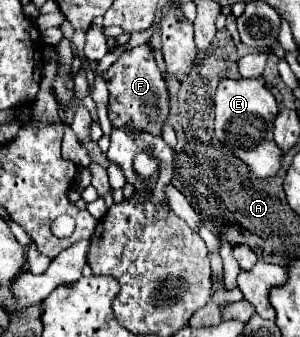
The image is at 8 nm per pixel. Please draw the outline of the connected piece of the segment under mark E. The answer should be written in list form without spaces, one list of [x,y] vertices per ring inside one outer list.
[[[222,79],[214,95],[214,133],[216,137],[240,157],[258,177],[272,177],[280,169],[282,153],[272,139],[274,119],[278,115],[276,99],[260,79]]]

